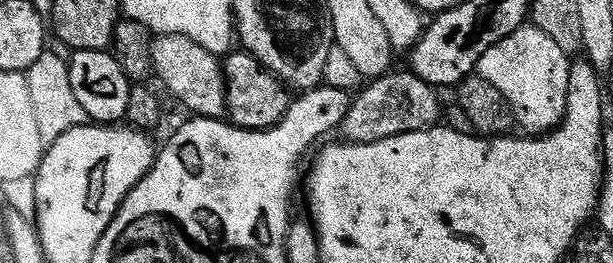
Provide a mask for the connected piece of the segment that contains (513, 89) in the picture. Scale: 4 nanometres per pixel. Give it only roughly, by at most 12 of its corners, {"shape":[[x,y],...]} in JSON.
{"shape":[[529,23],[479,59],[526,134],[564,118],[570,54]]}

